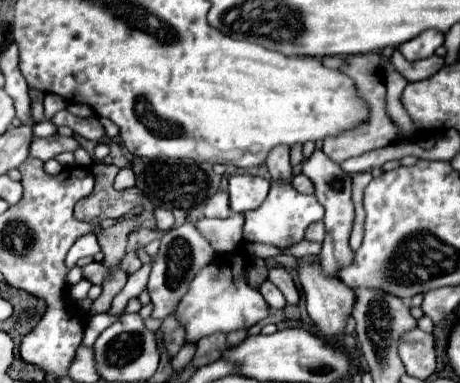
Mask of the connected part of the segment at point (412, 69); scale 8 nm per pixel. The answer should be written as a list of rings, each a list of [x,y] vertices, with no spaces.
[[[394,51],[392,57],[390,57],[390,63],[392,67],[406,79],[406,81],[420,81],[420,79],[428,79],[430,75],[434,75],[442,65],[444,65],[444,59],[438,57],[438,55],[432,55],[430,59],[422,59],[422,61],[406,61],[402,57],[400,51]]]

